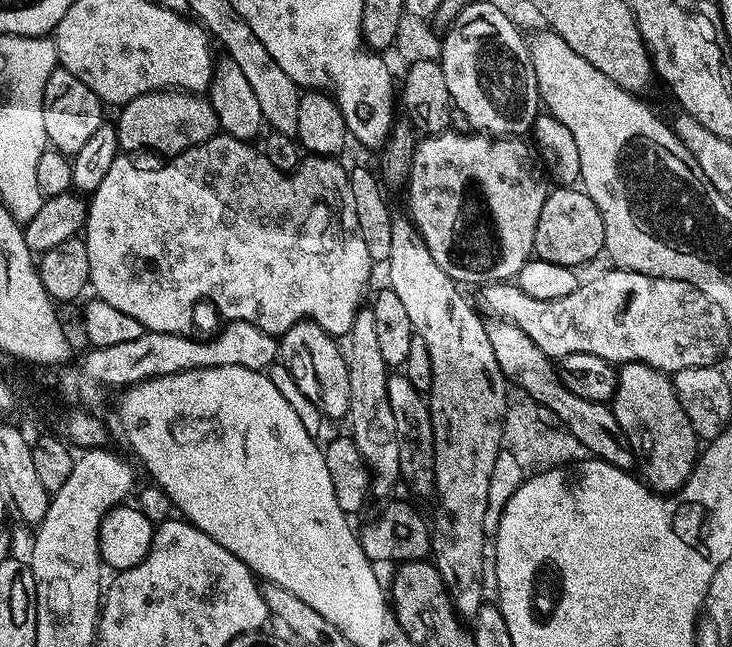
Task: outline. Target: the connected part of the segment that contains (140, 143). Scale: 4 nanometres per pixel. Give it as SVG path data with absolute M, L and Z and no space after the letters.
M151 92L123 105L116 133L121 149L128 154L161 152L164 158L180 156L210 142L221 131L219 119L208 98L186 92Z

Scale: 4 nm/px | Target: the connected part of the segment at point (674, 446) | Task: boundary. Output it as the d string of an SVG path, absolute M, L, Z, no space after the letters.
M626 364L619 369L620 374L620 387L617 388L614 397L614 411L617 416L617 420L622 430L625 431L626 438L629 439L629 446L633 449L636 456L642 461L642 470L644 466L643 479L646 481L649 489L655 490L660 494L675 494L680 491L681 488L687 484L690 477L692 477L696 471L696 465L702 455L702 441L699 436L696 435L694 426L690 422L690 418L686 414L686 410L682 406L679 395L676 391L676 385L671 375L658 371L656 368L648 368L645 364Z

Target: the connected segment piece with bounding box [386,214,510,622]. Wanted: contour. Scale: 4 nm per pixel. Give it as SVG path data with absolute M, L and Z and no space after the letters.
M396 214L392 217L394 226L394 247L386 265L390 290L398 294L410 313L410 322L416 335L426 342L430 358L434 362L434 386L430 393L430 407L434 422L436 439L436 491L440 496L440 512L434 520L432 534L432 553L437 570L442 574L445 586L452 599L452 605L465 621L475 621L486 607L484 600L484 543L486 537L486 514L490 506L490 480L494 475L494 464L503 446L504 419L507 414L507 398L510 383L498 364L497 355L490 344L485 317L468 305L463 296L461 285L434 262L430 246L424 241L424 235L416 229L412 217Z

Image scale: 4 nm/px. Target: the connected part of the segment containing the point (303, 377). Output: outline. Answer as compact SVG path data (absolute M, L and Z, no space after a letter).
M314 320L298 322L285 336L279 337L279 363L293 376L298 389L318 408L324 418L343 421L350 410L350 374L343 347L337 337L322 330Z

